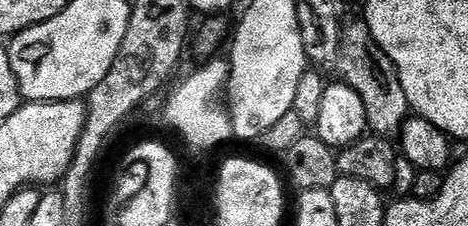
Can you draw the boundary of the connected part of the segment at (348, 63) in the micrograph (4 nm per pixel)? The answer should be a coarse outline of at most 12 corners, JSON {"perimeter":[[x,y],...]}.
{"perimeter":[[363,20],[343,23],[334,63],[362,96],[368,129],[410,117],[396,66]]}

